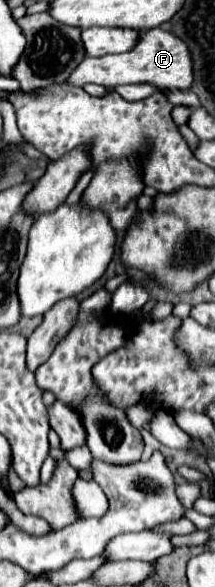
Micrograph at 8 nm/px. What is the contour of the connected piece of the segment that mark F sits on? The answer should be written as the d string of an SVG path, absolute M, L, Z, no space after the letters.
M154 27L148 31L142 31L138 37L138 43L134 49L126 53L116 55L104 55L104 57L86 57L68 79L74 85L84 83L98 83L104 87L116 87L124 83L154 83L160 91L164 89L190 89L192 83L192 59L188 57L188 47L184 41L178 41L176 35Z

